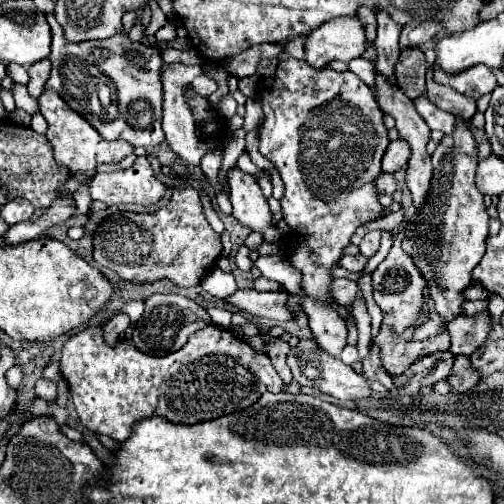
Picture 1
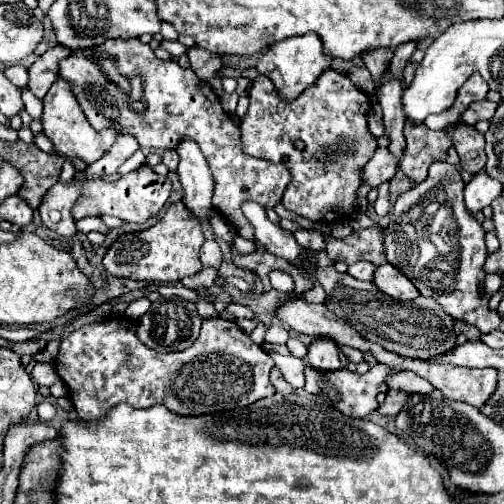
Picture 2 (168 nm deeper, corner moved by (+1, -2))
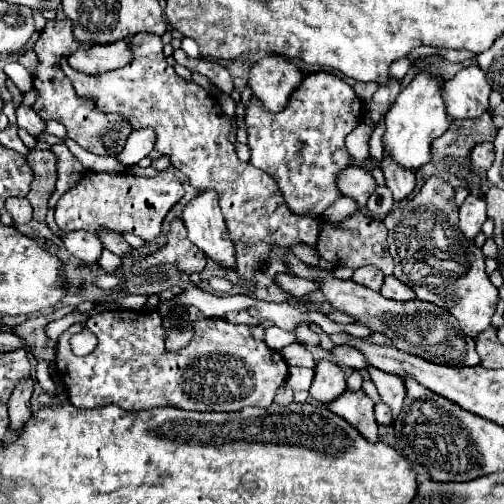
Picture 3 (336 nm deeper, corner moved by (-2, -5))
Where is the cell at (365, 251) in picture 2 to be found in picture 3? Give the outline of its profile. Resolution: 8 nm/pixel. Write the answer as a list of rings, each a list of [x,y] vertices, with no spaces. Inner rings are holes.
[[[361,210],[347,216],[341,226],[323,224],[315,248],[319,256],[323,256],[333,266],[361,268],[361,266],[373,264],[379,270],[383,270],[383,274],[393,274],[393,258],[387,250],[387,230],[383,230],[383,224],[377,218],[371,218]]]

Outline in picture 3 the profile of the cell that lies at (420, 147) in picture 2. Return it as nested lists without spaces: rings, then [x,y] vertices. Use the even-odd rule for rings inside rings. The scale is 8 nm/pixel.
[[[483,112],[481,118],[475,120],[453,120],[449,130],[437,138],[431,146],[433,162],[441,162],[445,158],[463,160],[471,154],[471,150],[481,142],[493,142],[497,136],[497,126],[491,120],[489,112]]]

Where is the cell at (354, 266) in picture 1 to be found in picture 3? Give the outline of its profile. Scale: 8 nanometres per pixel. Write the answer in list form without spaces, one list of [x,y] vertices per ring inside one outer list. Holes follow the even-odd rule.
[[[363,266],[363,268],[357,268],[355,270],[355,274],[353,274],[353,280],[357,282],[357,284],[361,284],[361,286],[367,286],[367,288],[371,288],[371,290],[381,290],[381,286],[383,286],[383,272],[379,270],[379,268],[375,268],[375,266]]]

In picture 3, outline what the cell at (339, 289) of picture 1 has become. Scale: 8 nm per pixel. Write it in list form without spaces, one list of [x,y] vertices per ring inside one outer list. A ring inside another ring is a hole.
[[[275,248],[271,252],[271,256],[283,258],[291,266],[295,276],[317,278],[321,284],[321,292],[325,294],[325,298],[331,302],[331,306],[335,310],[347,312],[347,314],[355,316],[359,324],[369,326],[373,332],[385,334],[393,342],[395,348],[399,348],[407,354],[421,356],[433,364],[445,364],[445,366],[479,366],[481,364],[481,358],[475,350],[475,340],[467,338],[459,330],[455,316],[447,314],[447,310],[439,308],[431,302],[423,302],[423,300],[411,300],[411,302],[387,300],[381,296],[381,292],[367,290],[365,286],[359,286],[353,280],[339,280],[331,272],[323,272],[321,268],[309,270],[309,266],[303,266],[299,262],[299,258],[295,258],[295,254],[291,254],[289,248]]]

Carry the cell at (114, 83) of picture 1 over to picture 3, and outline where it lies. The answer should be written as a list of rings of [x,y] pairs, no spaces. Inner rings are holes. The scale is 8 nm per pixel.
[[[141,32],[131,36],[131,42],[133,60],[123,68],[101,76],[89,76],[75,72],[63,60],[61,70],[73,82],[79,96],[95,98],[99,110],[123,114],[133,128],[155,128],[155,150],[167,154],[171,166],[183,172],[197,192],[217,192],[229,236],[235,244],[239,282],[253,288],[255,272],[261,270],[275,246],[291,246],[295,242],[315,246],[321,220],[293,214],[283,202],[273,178],[237,158],[235,146],[227,138],[229,118],[223,114],[217,100],[213,100],[199,84],[185,82],[175,74],[173,66],[165,60],[161,36]]]

